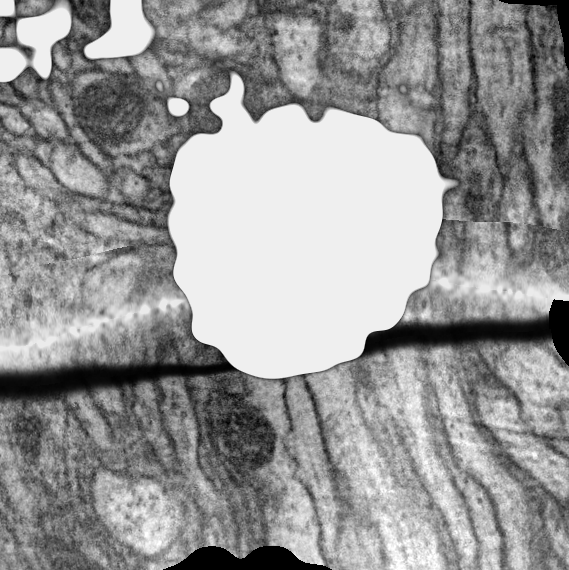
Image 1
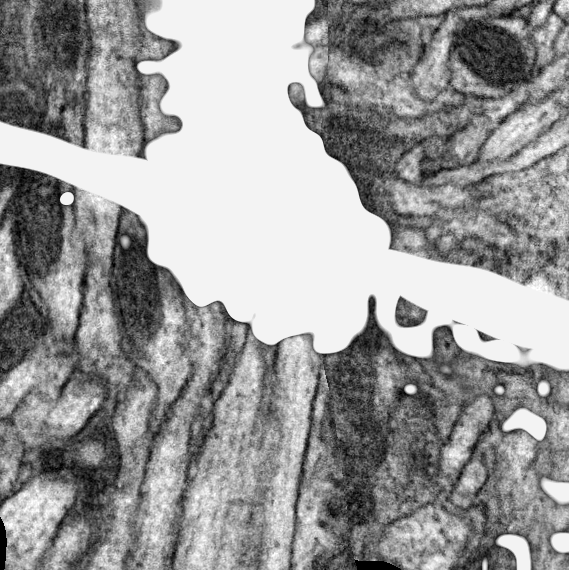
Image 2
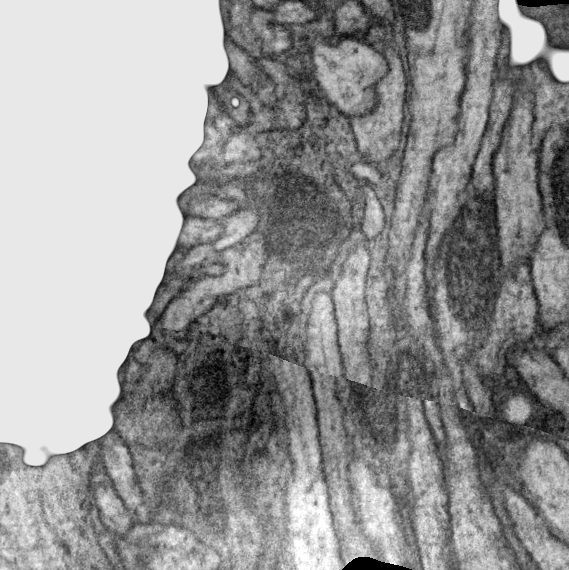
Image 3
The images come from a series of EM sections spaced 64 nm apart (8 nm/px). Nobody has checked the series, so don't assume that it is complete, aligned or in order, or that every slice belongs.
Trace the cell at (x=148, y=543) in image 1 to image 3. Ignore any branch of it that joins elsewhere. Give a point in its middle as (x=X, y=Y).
(x=169, y=563)

